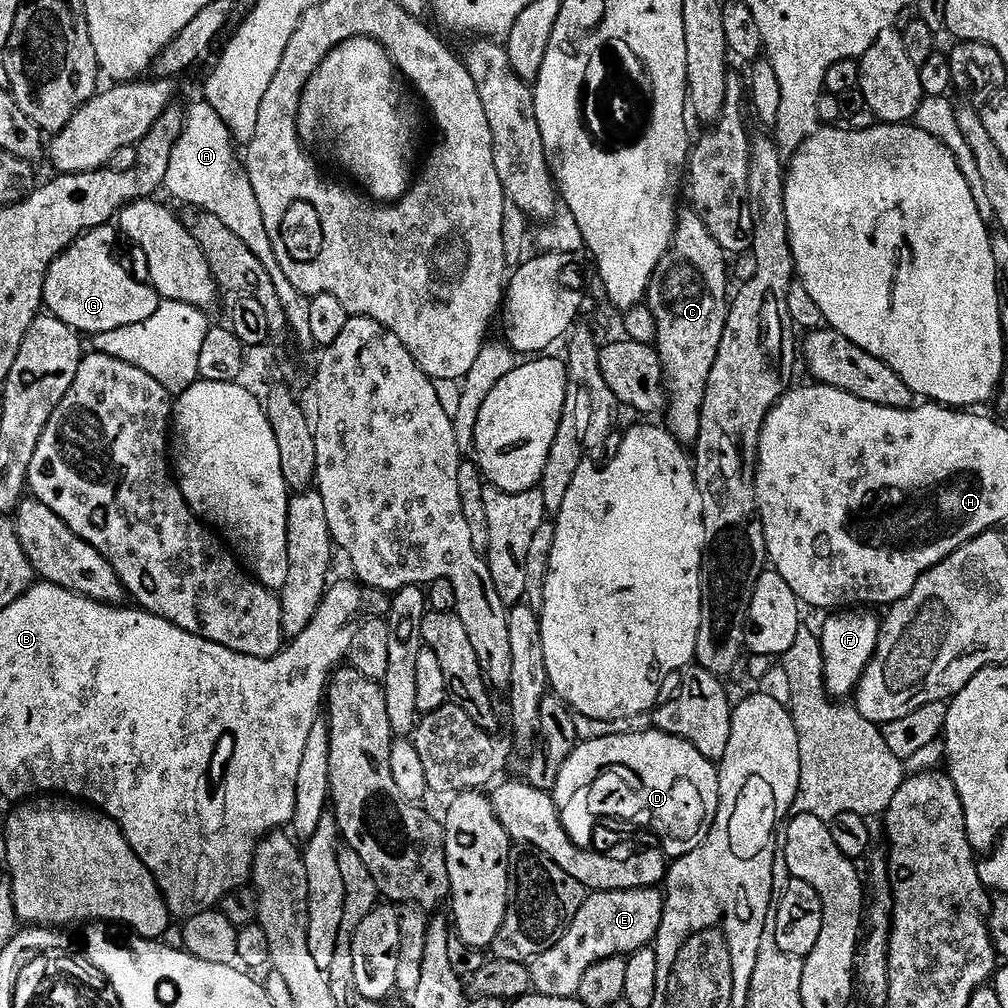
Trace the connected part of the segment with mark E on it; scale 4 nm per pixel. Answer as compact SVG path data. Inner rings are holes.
M656 888L588 892L582 910L550 950L531 961L531 987L541 996L572 998L582 986L582 974L598 961L611 956L629 957L640 948L649 947L660 929L662 896Z

